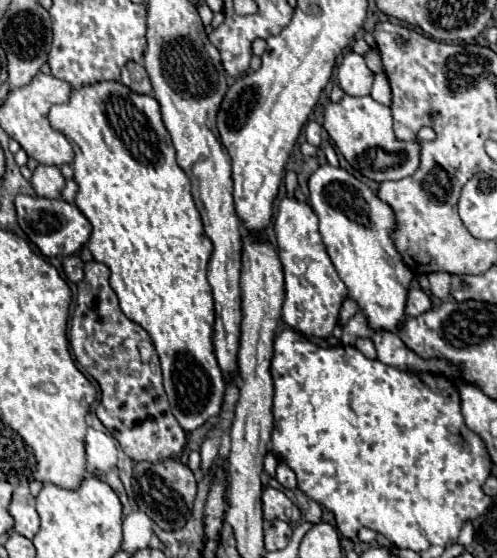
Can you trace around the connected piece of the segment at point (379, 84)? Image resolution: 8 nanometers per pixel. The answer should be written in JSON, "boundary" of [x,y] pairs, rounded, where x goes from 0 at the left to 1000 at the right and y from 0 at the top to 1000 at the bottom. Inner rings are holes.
{"boundary":[[[757,133],[753,136],[753,154],[748,154],[748,165],[744,172],[757,179],[757,183],[769,183],[769,186],[785,186],[785,151],[781,151],[781,140],[777,133]]]}

